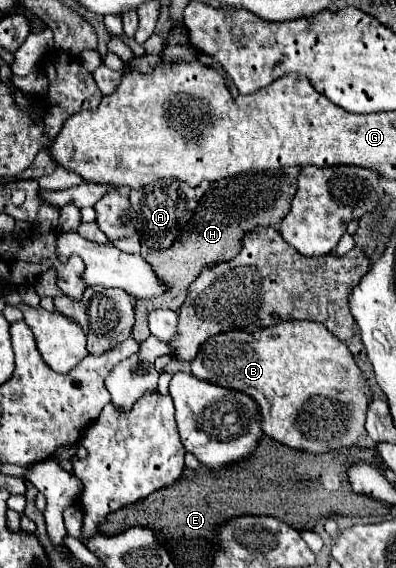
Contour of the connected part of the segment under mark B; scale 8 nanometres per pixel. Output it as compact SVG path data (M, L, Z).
M294 320L264 328L254 334L246 334L240 330L218 334L214 336L214 340L202 344L198 356L192 362L192 374L200 380L250 394L260 406L264 434L286 446L314 454L326 454L332 450L356 446L358 438L366 432L366 406L370 406L372 388L360 366L354 362L348 346L340 342L324 324Z

